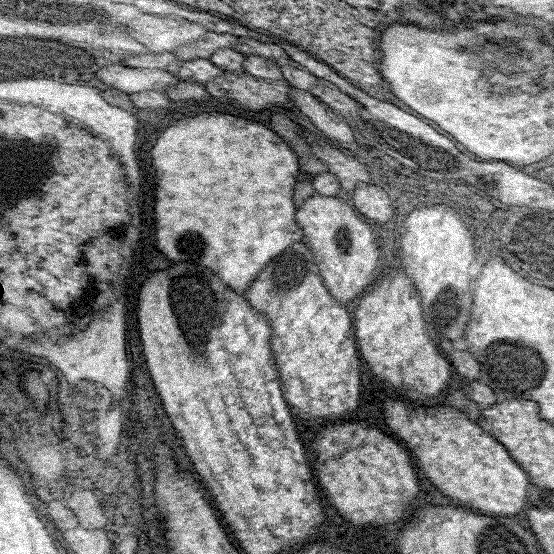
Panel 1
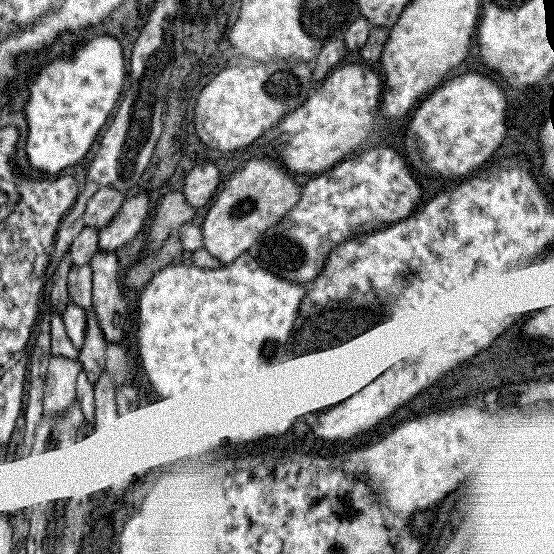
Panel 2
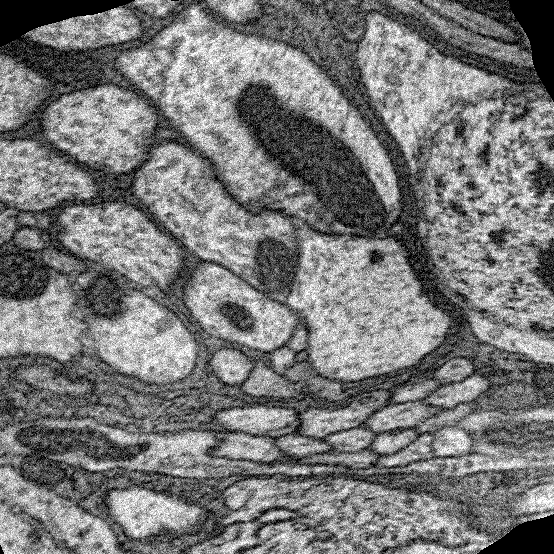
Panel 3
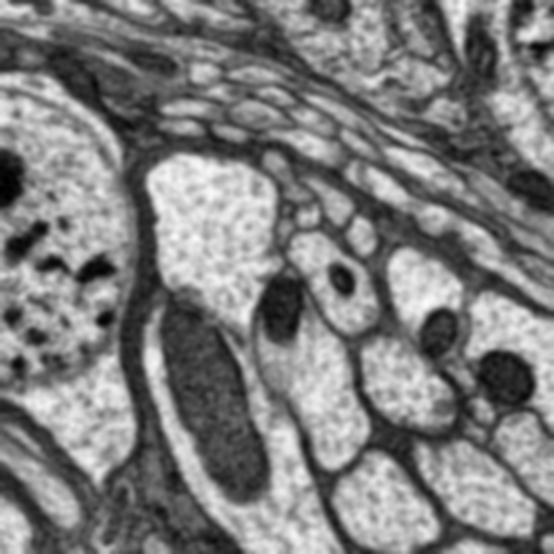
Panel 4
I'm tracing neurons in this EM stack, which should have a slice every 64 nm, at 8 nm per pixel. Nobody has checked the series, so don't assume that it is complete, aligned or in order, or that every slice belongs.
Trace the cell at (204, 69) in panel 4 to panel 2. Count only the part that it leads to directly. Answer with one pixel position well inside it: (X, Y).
(60, 392)

